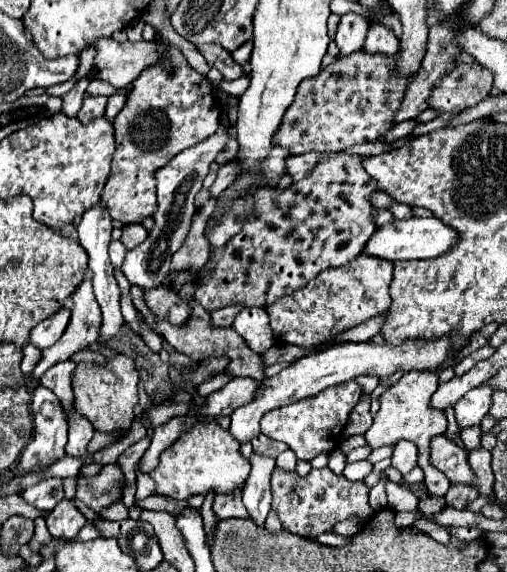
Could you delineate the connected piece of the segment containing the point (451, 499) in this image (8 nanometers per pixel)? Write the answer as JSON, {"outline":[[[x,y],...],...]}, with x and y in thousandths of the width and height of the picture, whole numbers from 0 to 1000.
{"outline":[[[901,844],[890,848],[882,865],[878,865],[878,883],[893,886],[893,890],[921,890],[925,879],[933,879],[945,869],[941,851],[925,848],[925,844]]]}

